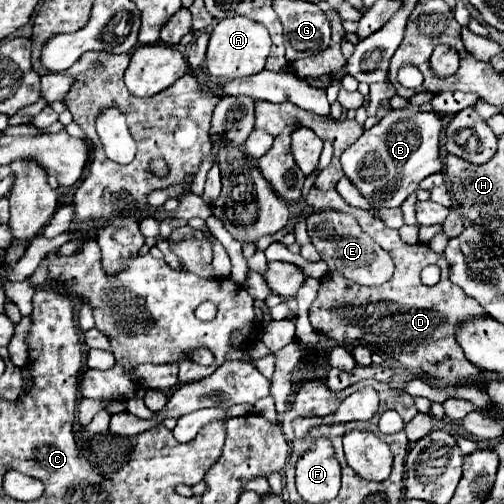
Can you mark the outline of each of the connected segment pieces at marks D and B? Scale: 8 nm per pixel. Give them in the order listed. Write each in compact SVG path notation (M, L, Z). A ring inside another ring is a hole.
M312 187L308 193L308 203L314 207L314 211L336 209L354 215L364 233L374 235L374 241L378 241L378 245L390 253L396 265L394 277L380 287L362 287L354 281L348 281L340 273L326 273L320 279L316 299L308 309L314 331L326 333L336 343L364 341L366 345L374 345L378 351L400 361L404 367L422 369L432 379L438 379L444 385L452 385L456 381L472 383L474 379L480 379L480 369L476 369L464 357L464 351L454 339L454 331L458 323L458 313L482 315L484 311L474 299L466 297L466 293L448 279L446 257L442 253L434 253L428 245L404 243L396 229L388 229L380 219L372 217L364 209L350 207L336 189L322 191L318 187ZM430 263L442 269L442 279L434 287L426 287L420 281L420 271Z
M408 107L388 111L372 129L364 131L362 137L342 153L342 169L374 209L400 207L406 197L418 189L422 179L444 169L440 159L442 131L442 115L436 111L412 111Z

